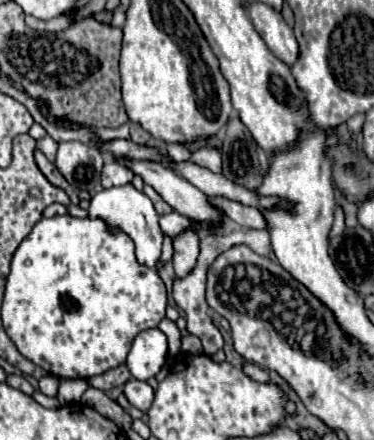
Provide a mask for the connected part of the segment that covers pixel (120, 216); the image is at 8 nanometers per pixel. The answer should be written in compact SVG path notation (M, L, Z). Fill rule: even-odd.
M133 185L123 187L111 187L103 189L97 195L91 197L89 205L89 217L91 219L103 219L111 231L123 231L127 233L135 243L135 255L141 265L147 265L149 269L155 269L161 257L161 245L163 245L163 231L159 231L159 213L155 211L151 199L137 191Z

